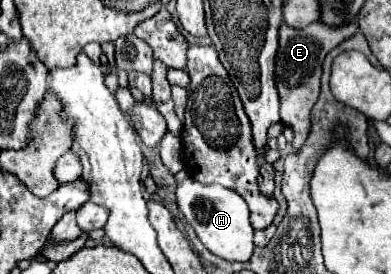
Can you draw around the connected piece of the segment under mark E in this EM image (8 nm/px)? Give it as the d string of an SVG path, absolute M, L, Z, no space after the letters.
M321 21L311 23L307 29L293 29L287 23L281 25L279 31L279 51L275 65L275 81L281 97L281 121L295 131L293 147L301 149L311 129L311 109L319 97L319 81L321 81L321 63L325 55L337 47L341 41L349 39L357 31L357 21L351 21L341 27L329 27Z

